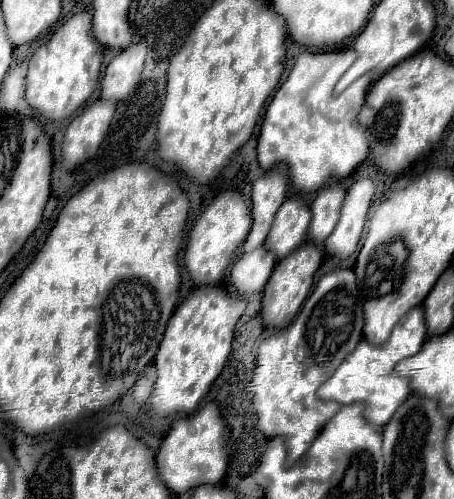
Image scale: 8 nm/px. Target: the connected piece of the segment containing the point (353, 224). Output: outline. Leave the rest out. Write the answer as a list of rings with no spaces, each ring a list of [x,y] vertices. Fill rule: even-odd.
[[[357,175],[355,183],[347,191],[339,223],[325,241],[325,249],[329,255],[347,259],[357,249],[373,193],[375,193],[373,175]]]

